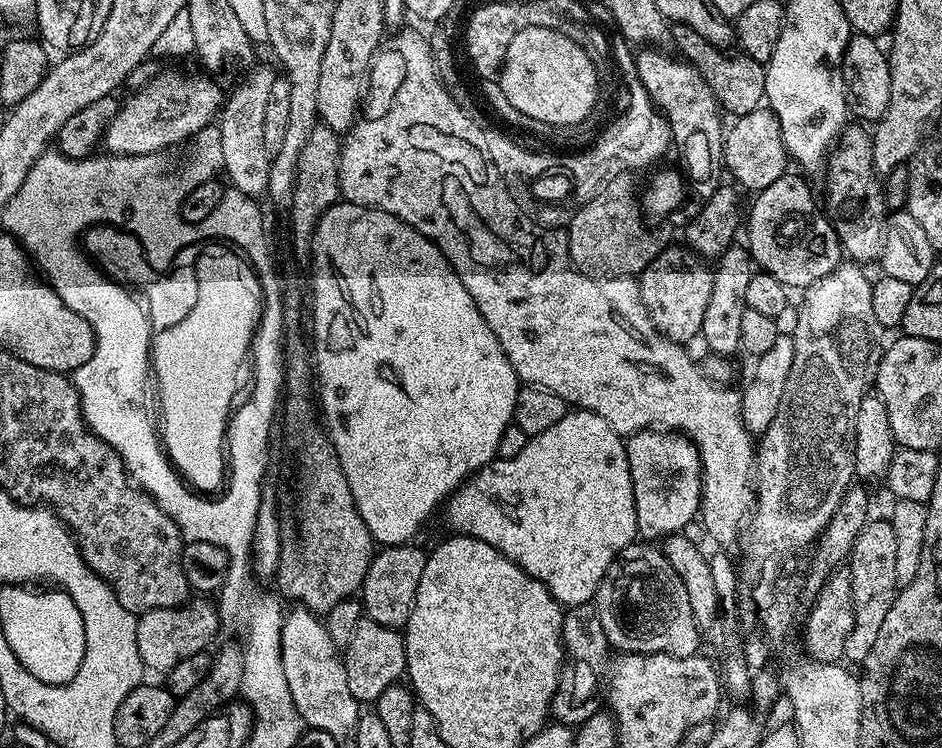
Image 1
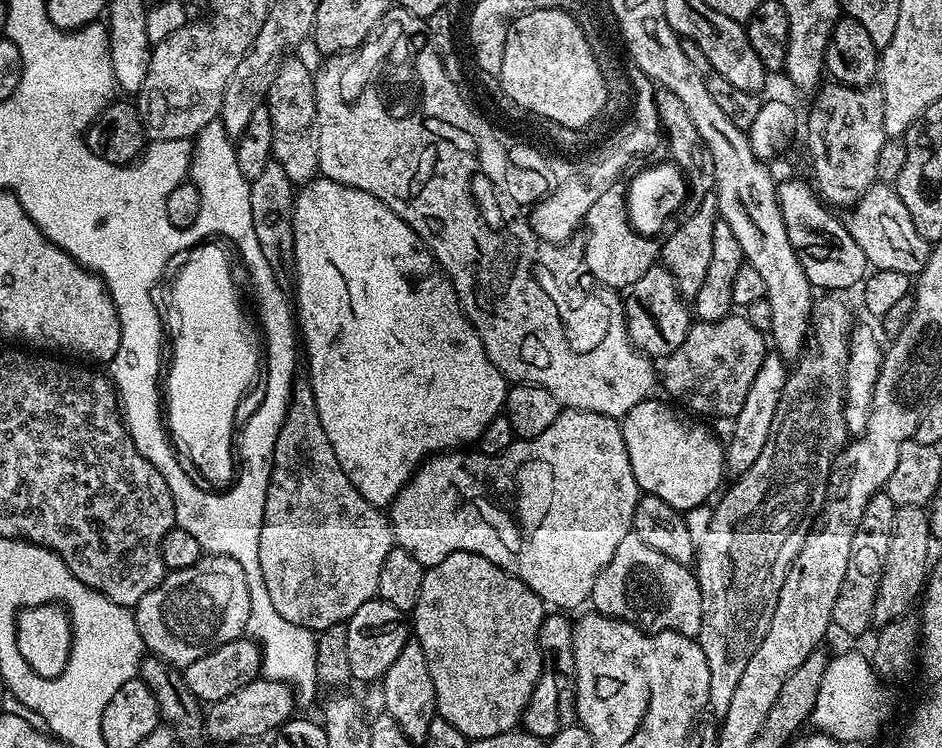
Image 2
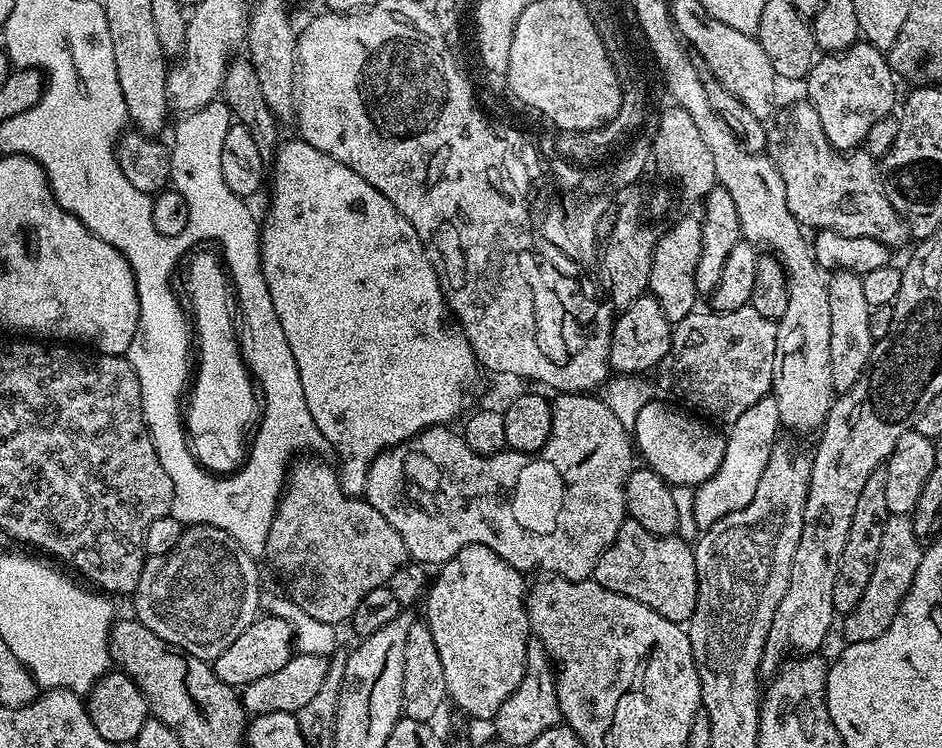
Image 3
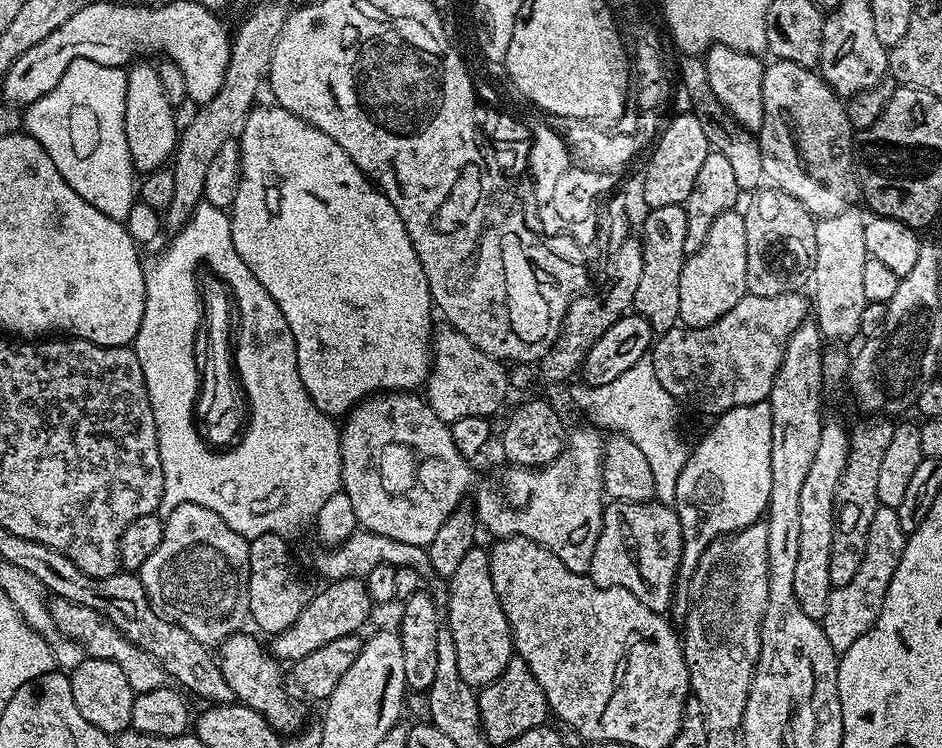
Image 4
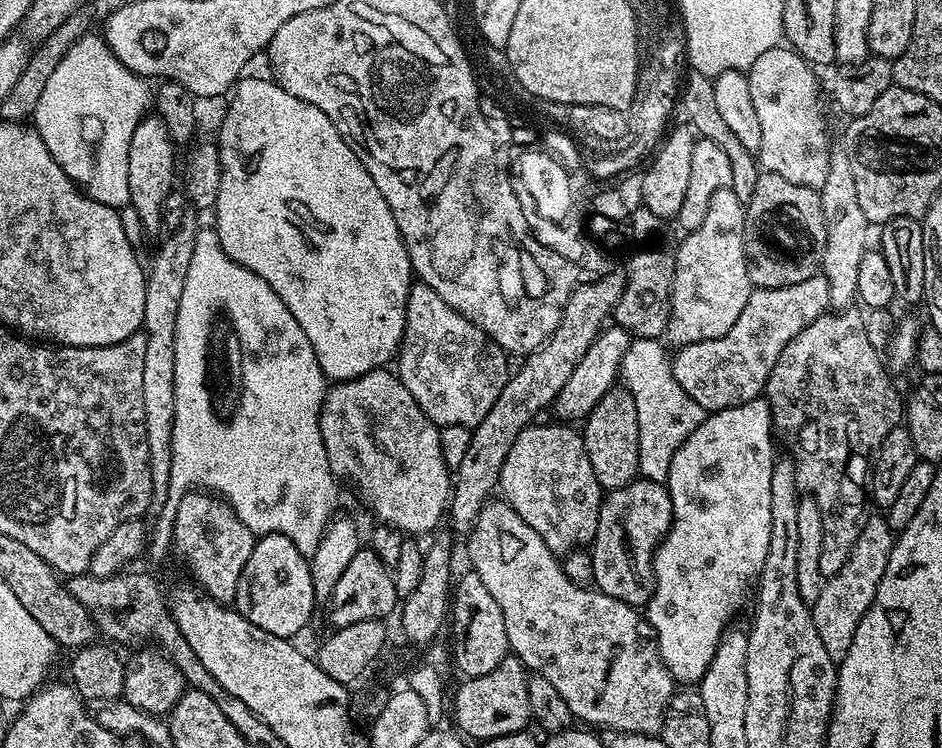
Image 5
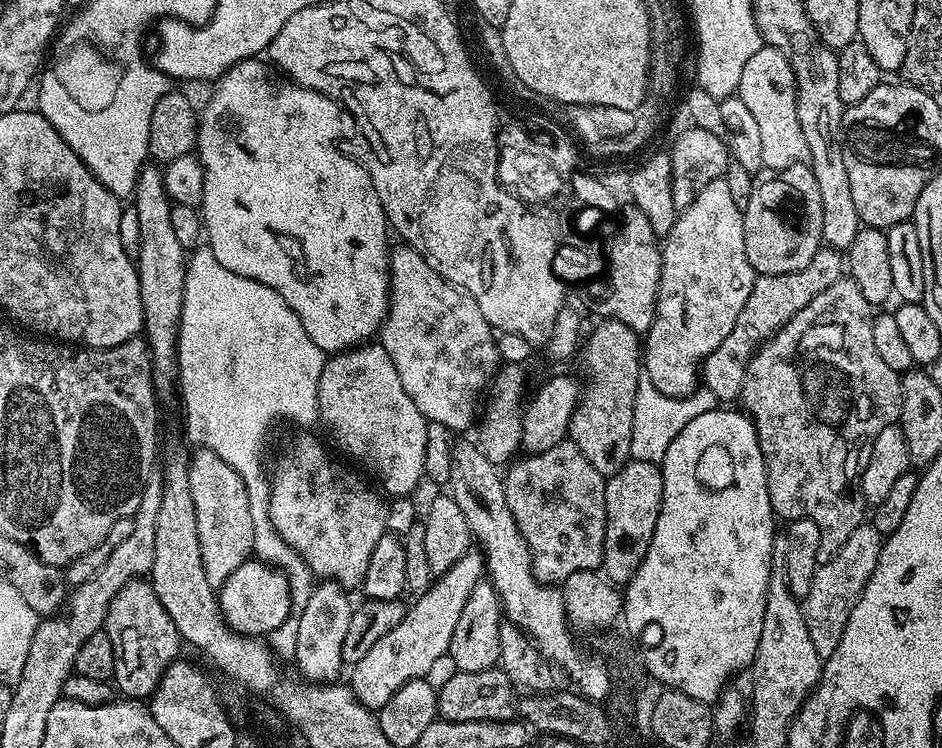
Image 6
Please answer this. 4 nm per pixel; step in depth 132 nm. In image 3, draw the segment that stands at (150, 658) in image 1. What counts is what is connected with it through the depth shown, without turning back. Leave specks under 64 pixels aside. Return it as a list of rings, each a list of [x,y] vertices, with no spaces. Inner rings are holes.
[[[194,524],[185,527],[181,531],[178,542],[175,544],[165,556],[150,556],[144,561],[144,568],[140,571],[138,578],[138,586],[134,593],[136,599],[135,619],[144,624],[150,630],[154,630],[154,634],[158,634],[158,638],[162,638],[166,643],[171,644],[173,648],[179,648],[180,651],[188,653],[188,655],[214,662],[230,647],[234,642],[234,638],[238,638],[238,634],[242,634],[242,630],[246,630],[246,626],[250,626],[258,619],[260,608],[260,572],[256,569],[257,561],[246,550],[242,550],[242,546],[238,542],[234,542],[234,538],[230,538],[230,534],[226,534],[226,530],[218,530],[209,524]]]

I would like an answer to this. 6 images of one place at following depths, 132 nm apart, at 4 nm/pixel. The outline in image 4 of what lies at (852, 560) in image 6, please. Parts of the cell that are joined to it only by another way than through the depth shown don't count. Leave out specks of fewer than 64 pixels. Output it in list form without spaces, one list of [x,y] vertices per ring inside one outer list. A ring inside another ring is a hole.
[[[877,508],[874,519],[870,521],[870,534],[866,534],[866,554],[862,554],[862,566],[858,566],[854,578],[850,578],[846,586],[832,589],[830,603],[826,605],[822,621],[824,633],[837,654],[850,650],[850,646],[854,646],[854,642],[858,642],[870,626],[874,626],[878,614],[882,614],[882,602],[886,602],[886,590],[890,590],[894,570],[898,570],[905,539],[896,509]]]

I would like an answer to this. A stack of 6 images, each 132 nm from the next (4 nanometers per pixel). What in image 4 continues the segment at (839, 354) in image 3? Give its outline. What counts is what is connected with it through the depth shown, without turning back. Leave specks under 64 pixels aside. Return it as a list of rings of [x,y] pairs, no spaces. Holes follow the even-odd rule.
[[[856,210],[816,220],[816,254],[810,273],[810,288],[813,288],[810,300],[814,305],[814,323],[825,341],[860,336],[862,310],[866,310],[869,304],[862,287],[864,268],[869,258],[865,223],[865,217],[860,217]]]

